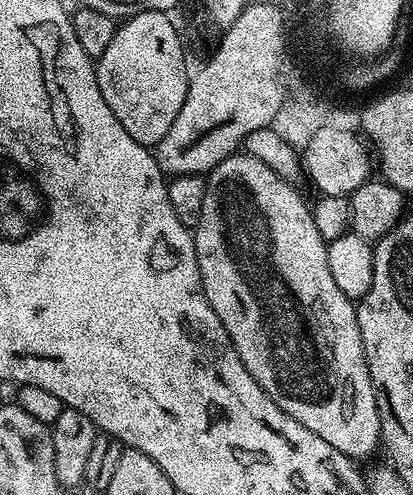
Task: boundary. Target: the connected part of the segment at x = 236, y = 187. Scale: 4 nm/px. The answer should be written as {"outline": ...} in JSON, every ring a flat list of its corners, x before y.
{"outline":[[237,151,228,157,221,165,216,166,211,173,207,174,206,180,206,199,202,202,202,215,194,227,194,236,196,238,196,258,198,259,198,271,202,279,202,287,210,307,214,307,214,315,222,319,222,327,230,335,232,345,238,351,238,359,254,375,254,383,282,407,290,419,298,419,306,431,310,431,318,439,326,439,330,447,342,451,342,455,353,459,368,457,377,448,382,445,380,436,380,412,376,402,376,392,370,379,370,371,366,363,364,354,364,344,362,335,358,331,358,319,356,318,356,305,346,295,342,295,342,290,334,283,332,272,330,272,330,259,328,258,328,242,318,235,318,226,314,223,312,214,312,205,304,202,302,194,296,190,297,186,291,181,282,179,262,159,254,159,243,151]]}

